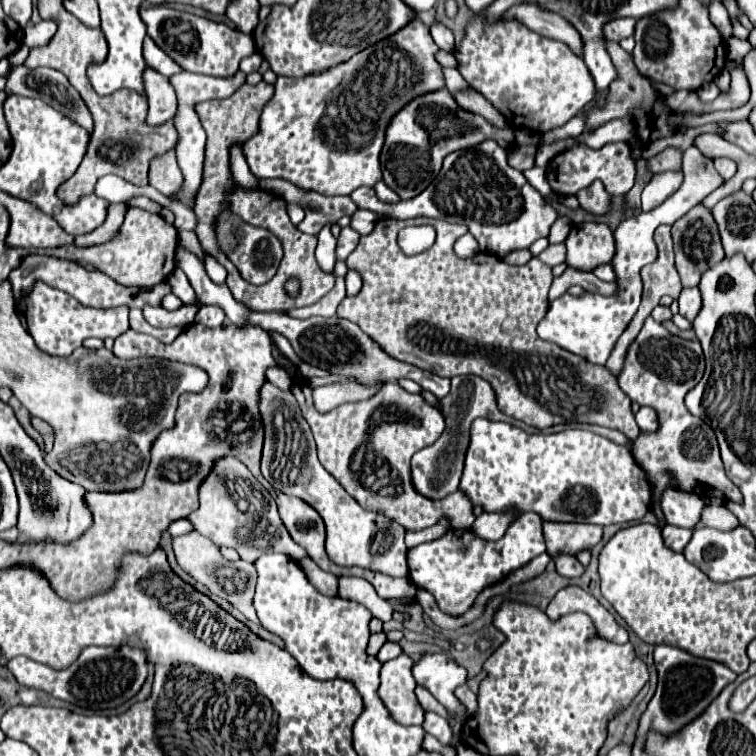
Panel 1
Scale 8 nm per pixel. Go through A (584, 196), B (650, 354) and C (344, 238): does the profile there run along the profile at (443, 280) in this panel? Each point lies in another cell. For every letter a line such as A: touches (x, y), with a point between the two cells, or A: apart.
A: apart
B: touches (622, 389)
C: touches (354, 248)

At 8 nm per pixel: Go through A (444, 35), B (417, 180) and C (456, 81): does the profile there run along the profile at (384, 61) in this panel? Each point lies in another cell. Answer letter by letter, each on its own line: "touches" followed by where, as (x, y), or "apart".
A: touches (432, 38)
B: touches (390, 124)
C: touches (443, 76)

